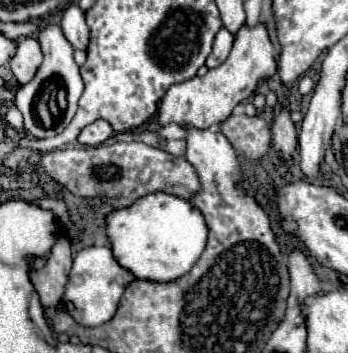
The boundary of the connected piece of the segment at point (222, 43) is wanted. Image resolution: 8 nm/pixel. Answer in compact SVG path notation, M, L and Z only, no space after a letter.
M225 28L219 30L219 34L215 36L215 42L213 42L213 52L209 54L209 58L205 62L207 68L215 68L227 60L231 46L233 46L233 40L235 40L235 36L229 30L225 30Z

